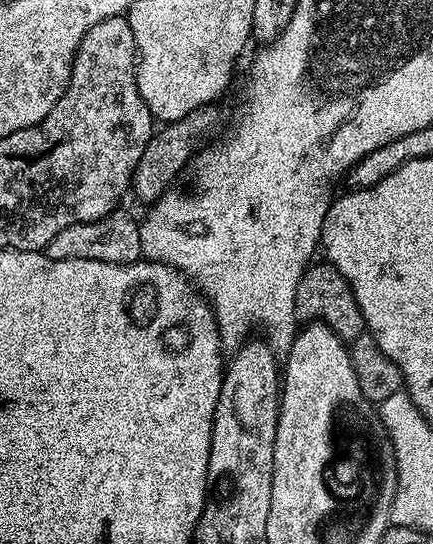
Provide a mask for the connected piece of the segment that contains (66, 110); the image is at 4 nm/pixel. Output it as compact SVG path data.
M125 17L100 20L100 24L96 24L96 28L88 28L84 40L80 40L80 48L72 64L70 83L64 96L60 96L56 108L52 108L52 112L48 112L48 116L44 116L38 125L22 130L23 135L38 136L45 147L59 144L70 146L70 202L50 202L50 206L46 206L46 202L38 202L42 218L46 218L46 210L50 210L50 222L54 222L57 232L58 226L68 228L68 224L73 222L91 222L114 213L119 209L121 202L118 201L131 189L137 161L156 131L156 119L150 115L148 104L144 104L140 96L137 56L136 40Z

